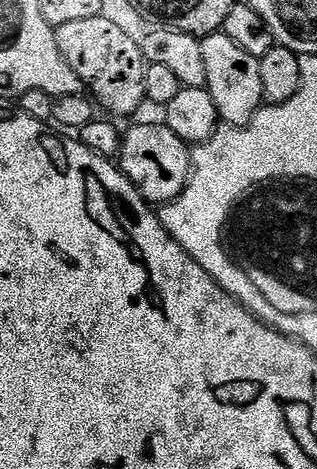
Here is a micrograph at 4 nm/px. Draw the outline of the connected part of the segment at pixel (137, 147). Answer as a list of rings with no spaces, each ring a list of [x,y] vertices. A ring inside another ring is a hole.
[[[163,122],[136,123],[123,132],[120,141],[118,166],[140,191],[140,196],[152,205],[163,205],[176,199],[188,183],[192,171],[192,153],[189,144],[178,137]]]

